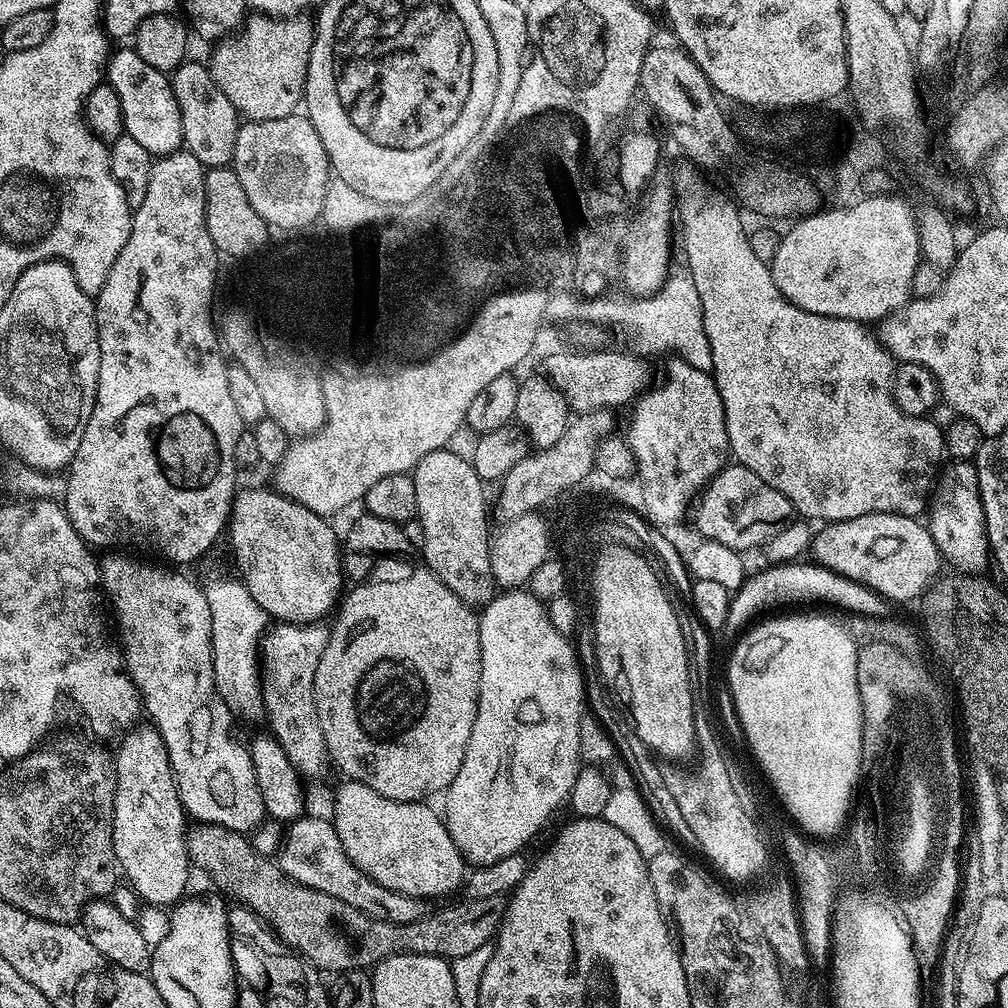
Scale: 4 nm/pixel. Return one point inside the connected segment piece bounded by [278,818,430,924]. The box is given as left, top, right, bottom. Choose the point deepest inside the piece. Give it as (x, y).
(312, 856)

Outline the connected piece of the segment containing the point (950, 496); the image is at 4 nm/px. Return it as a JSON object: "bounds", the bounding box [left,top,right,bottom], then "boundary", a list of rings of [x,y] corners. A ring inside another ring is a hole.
{"bounds":[926,461,990,574],"boundary":[[[949,461],[944,467],[943,470],[939,473],[937,480],[934,484],[934,489],[930,498],[930,503],[928,507],[928,515],[930,514],[930,520],[926,522],[927,527],[931,536],[934,538],[935,544],[938,546],[941,557],[948,563],[948,561],[952,562],[959,571],[968,573],[968,574],[980,574],[983,573],[985,570],[984,568],[987,566],[989,567],[990,564],[990,553],[988,550],[988,535],[985,532],[985,512],[984,507],[982,506],[981,502],[981,494],[978,490],[978,478],[977,478],[977,470],[975,465],[971,461]]]}

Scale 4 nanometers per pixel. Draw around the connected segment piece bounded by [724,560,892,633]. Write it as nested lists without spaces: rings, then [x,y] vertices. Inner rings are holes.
[[[806,560],[775,564],[745,579],[744,584],[733,593],[727,610],[725,629],[739,633],[745,629],[758,614],[776,606],[812,606],[814,602],[828,602],[850,612],[860,612],[868,616],[887,617],[892,608],[891,601],[873,591],[864,584],[856,583],[836,571],[830,571],[815,562]],[[807,562],[807,563],[806,563]],[[741,628],[741,629],[740,629]],[[740,629],[740,630],[739,630]]]

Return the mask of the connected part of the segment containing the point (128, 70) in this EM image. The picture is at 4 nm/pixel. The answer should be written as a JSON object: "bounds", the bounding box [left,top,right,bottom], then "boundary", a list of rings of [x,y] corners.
{"bounds":[106,47,184,158],"boundary":[[[128,47],[121,52],[113,51],[109,55],[106,83],[114,90],[114,94],[118,94],[118,102],[122,104],[126,135],[146,146],[146,150],[153,158],[181,151],[184,142],[182,114],[174,98],[171,79],[165,73],[154,70],[154,66],[142,62],[136,51]]]}

